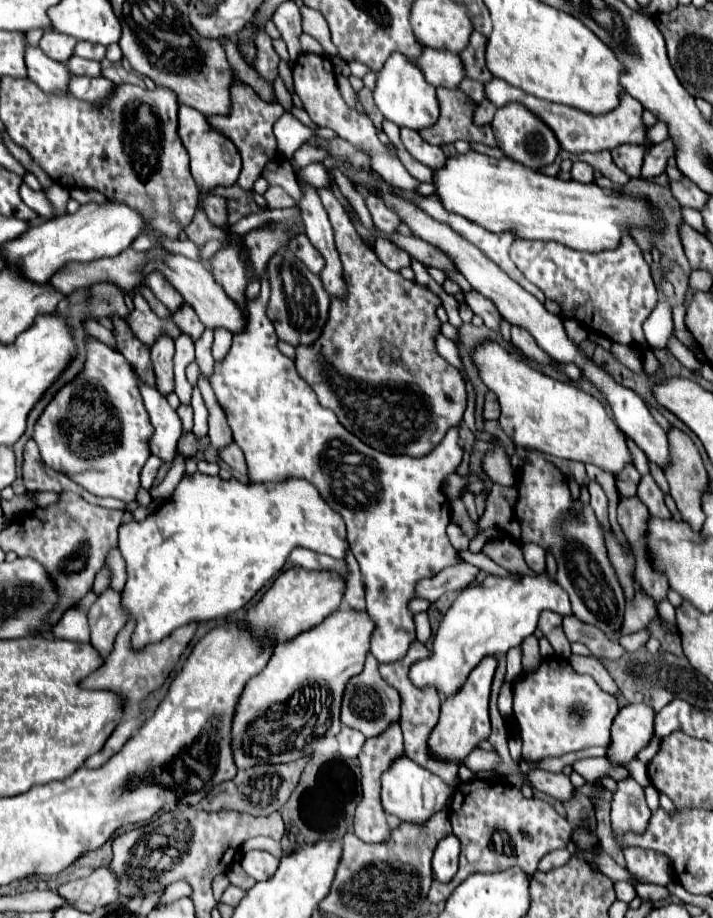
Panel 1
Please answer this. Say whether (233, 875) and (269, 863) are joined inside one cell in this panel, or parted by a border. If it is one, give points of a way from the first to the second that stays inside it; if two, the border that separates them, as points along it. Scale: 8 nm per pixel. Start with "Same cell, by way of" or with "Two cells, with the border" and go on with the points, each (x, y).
Two cells, with the border (239, 859), (241, 862), (242, 869), (244, 869), (244, 871), (250, 877), (253, 877), (257, 882)

